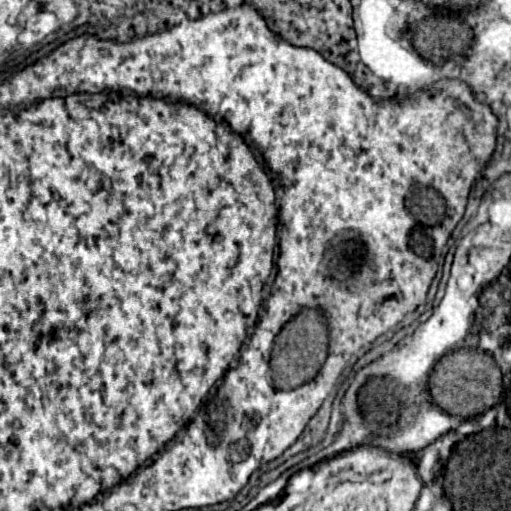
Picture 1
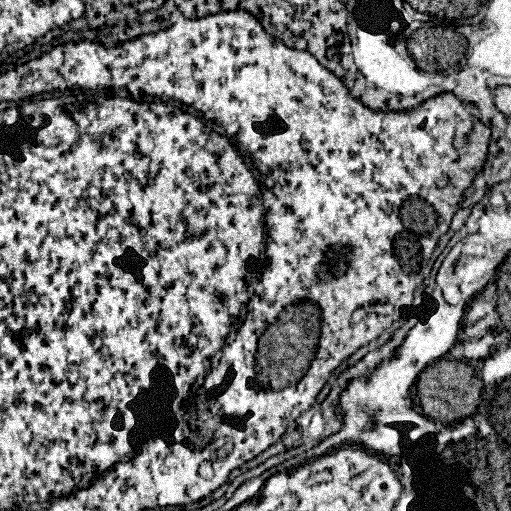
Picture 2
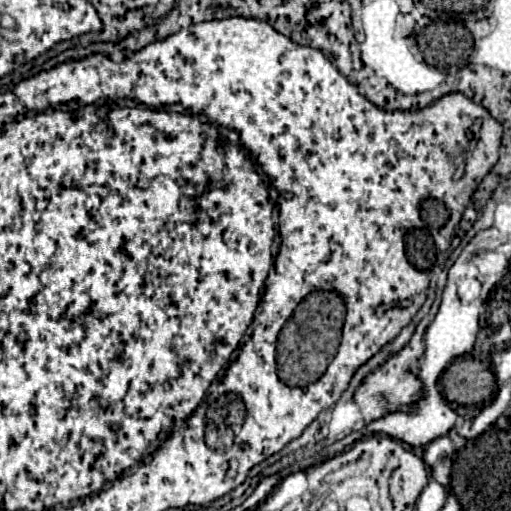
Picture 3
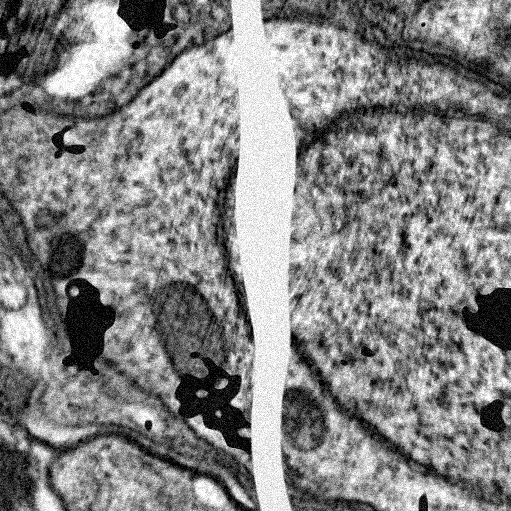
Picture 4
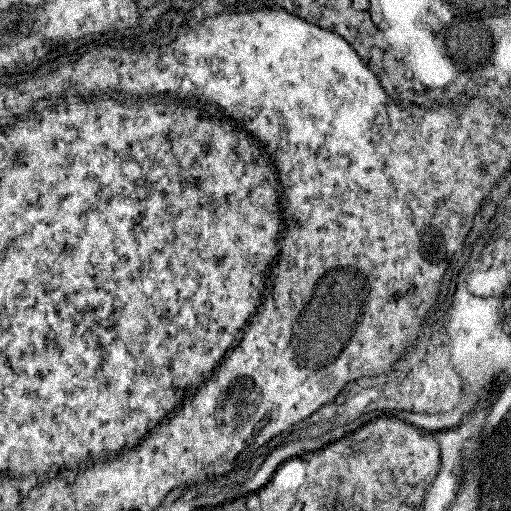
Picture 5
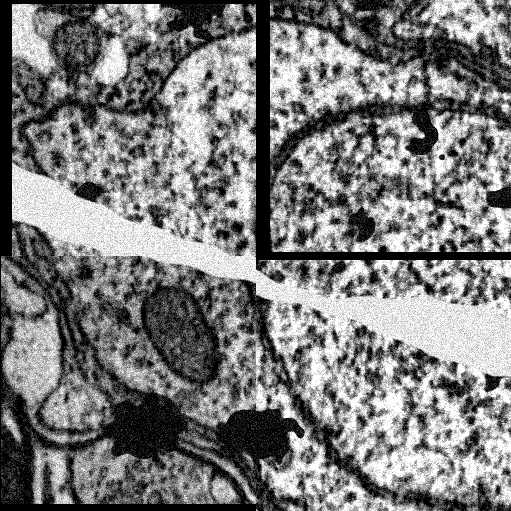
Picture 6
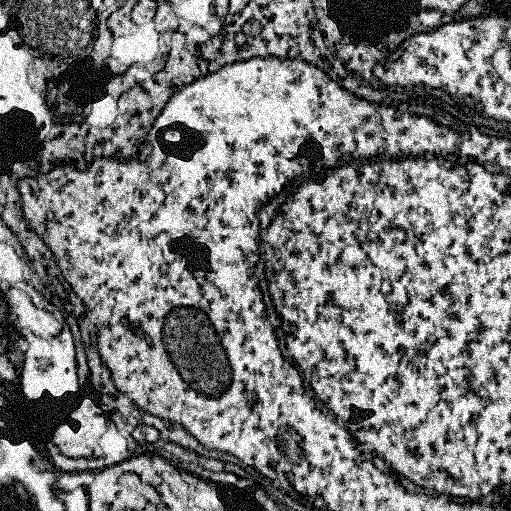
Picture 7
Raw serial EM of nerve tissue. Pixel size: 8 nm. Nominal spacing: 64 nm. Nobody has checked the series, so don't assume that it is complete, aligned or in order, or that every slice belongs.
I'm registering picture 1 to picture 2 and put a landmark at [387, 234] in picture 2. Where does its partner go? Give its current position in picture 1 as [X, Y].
[400, 228]

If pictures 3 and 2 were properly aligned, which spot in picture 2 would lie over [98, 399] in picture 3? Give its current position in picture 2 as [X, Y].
[79, 394]

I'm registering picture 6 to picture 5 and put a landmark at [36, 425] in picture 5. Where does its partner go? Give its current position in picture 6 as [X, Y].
[476, 465]

